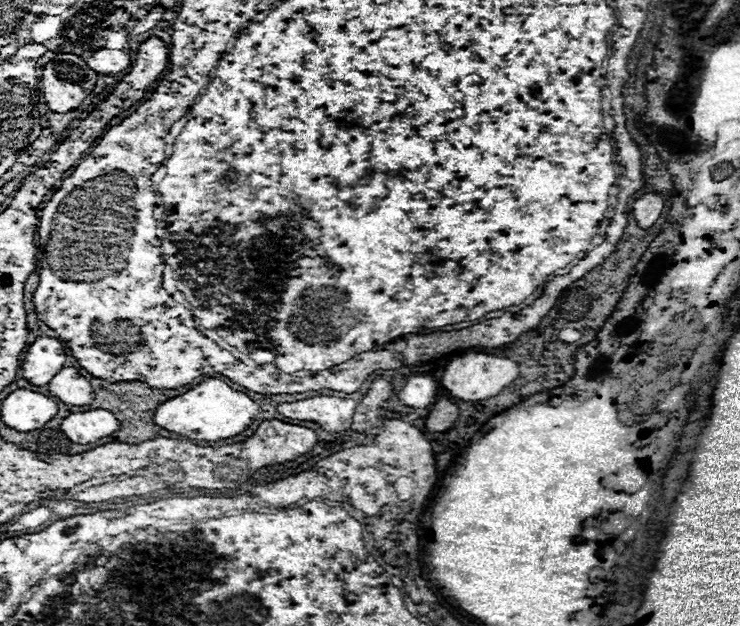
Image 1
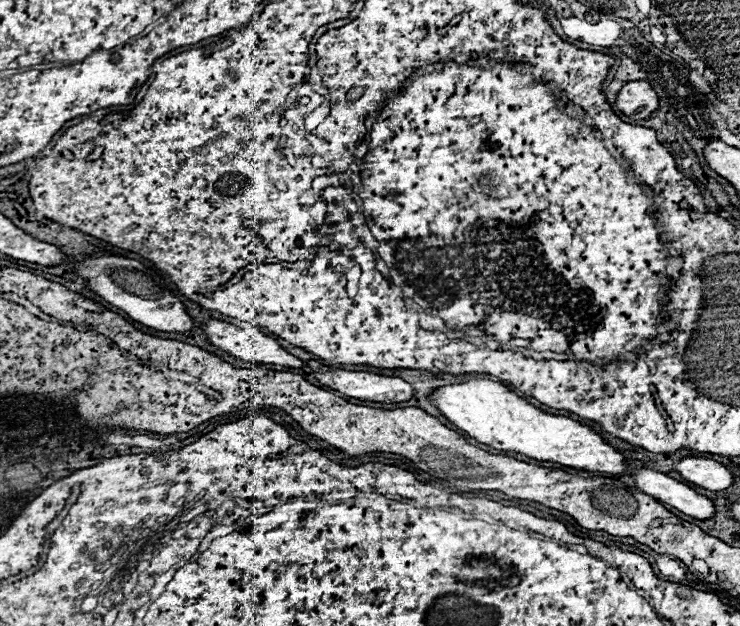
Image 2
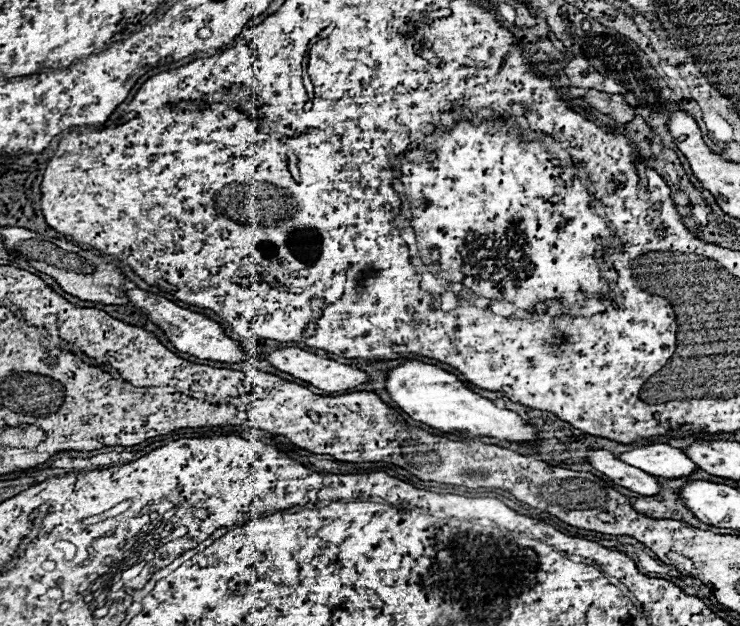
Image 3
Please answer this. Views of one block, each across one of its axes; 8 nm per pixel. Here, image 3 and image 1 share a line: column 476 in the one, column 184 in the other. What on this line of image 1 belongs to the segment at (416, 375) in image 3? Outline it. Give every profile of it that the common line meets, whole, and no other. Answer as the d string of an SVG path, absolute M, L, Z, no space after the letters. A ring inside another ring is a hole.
M208 378L202 384L188 390L186 394L160 404L154 412L154 422L168 432L176 432L192 440L218 442L246 432L258 414L260 414L260 406L250 396L232 390L226 382L218 378Z

